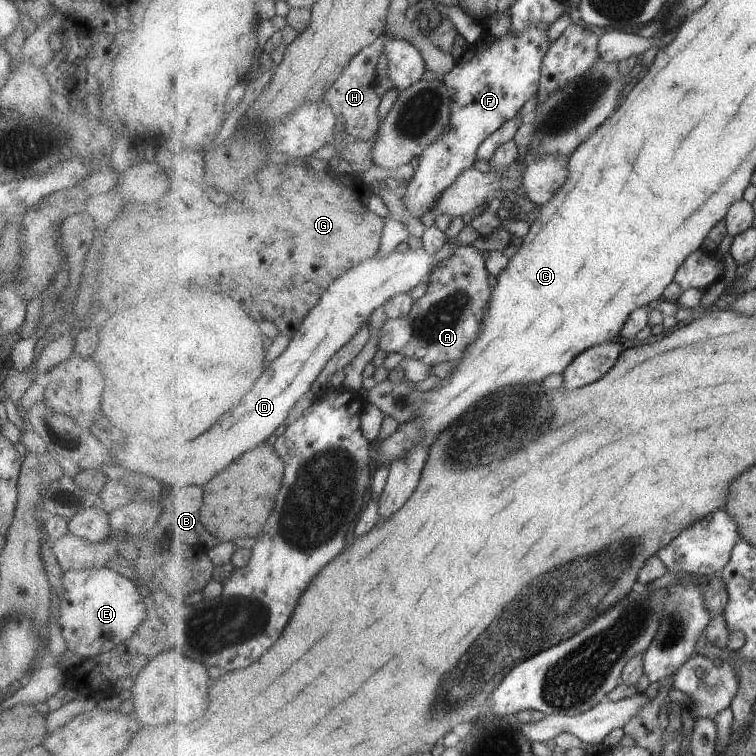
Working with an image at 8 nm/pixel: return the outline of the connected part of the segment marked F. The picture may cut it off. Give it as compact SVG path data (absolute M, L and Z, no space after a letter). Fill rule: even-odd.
M533 26L515 35L512 30L507 35L498 39L486 50L476 50L476 55L470 62L457 64L444 78L444 82L451 90L453 100L453 117L450 128L433 145L430 145L420 158L420 166L411 182L401 191L407 210L413 217L422 220L428 213L436 212L436 206L445 192L462 176L465 170L476 166L476 160L480 147L500 130L506 122L516 118L520 110L539 94L543 77L545 58L554 42L548 38L548 30Z

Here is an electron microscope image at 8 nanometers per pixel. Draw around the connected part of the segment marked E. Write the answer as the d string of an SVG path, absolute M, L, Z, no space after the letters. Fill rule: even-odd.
M113 569L69 570L63 574L63 594L60 596L58 624L67 648L82 659L106 652L124 639L130 638L145 619L149 595Z

